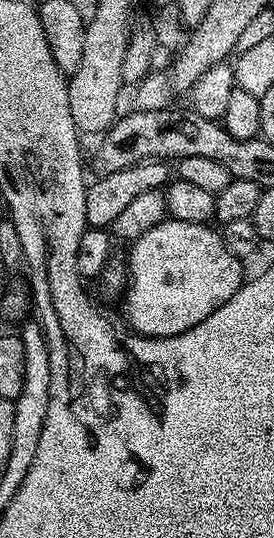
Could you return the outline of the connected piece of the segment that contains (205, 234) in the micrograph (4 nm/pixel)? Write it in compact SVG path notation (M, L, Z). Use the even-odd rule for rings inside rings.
M168 217L130 244L131 256L125 259L125 290L121 298L123 315L128 323L126 326L134 334L160 339L185 333L185 329L193 329L193 325L205 321L213 309L225 305L225 301L229 301L229 297L233 297L233 293L243 286L244 264L229 253L222 234L213 228L206 223L177 221Z

